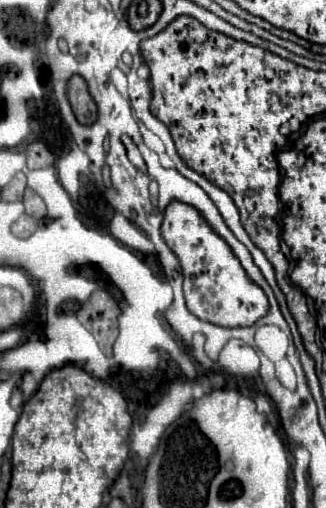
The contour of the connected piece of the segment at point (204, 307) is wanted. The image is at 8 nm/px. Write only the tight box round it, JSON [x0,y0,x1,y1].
[162,202,268,328]

